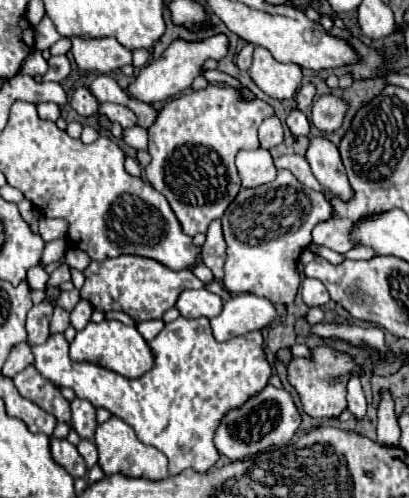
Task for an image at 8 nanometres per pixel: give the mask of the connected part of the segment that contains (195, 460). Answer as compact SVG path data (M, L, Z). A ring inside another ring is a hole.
M177 317L165 323L149 347L155 353L155 367L139 379L125 379L93 363L71 361L63 335L51 335L43 345L35 345L33 355L35 367L45 379L61 387L71 387L79 399L87 399L95 407L111 411L131 425L145 445L163 451L169 459L169 475L177 475L183 469L205 473L221 457L213 443L219 421L223 421L231 409L239 409L261 393L269 383L273 367L263 351L263 335L261 331L253 331L217 343L209 319ZM181 445L189 447L187 455L179 453Z

